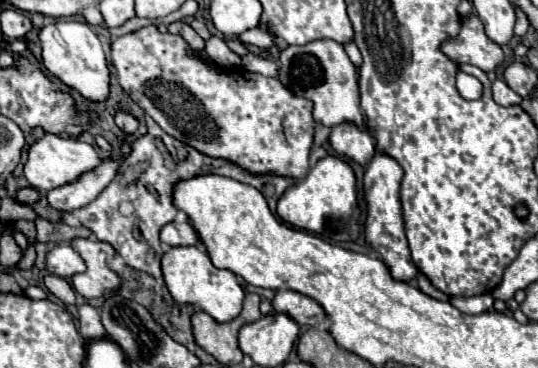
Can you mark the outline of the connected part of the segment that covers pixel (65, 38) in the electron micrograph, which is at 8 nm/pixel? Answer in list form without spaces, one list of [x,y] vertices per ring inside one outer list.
[[[57,21],[41,27],[39,31],[41,41],[41,57],[45,69],[55,75],[61,83],[75,89],[81,97],[85,97],[91,103],[101,103],[109,99],[109,87],[111,87],[111,71],[103,53],[103,45],[97,39],[97,35],[91,31],[85,23],[75,21]]]

